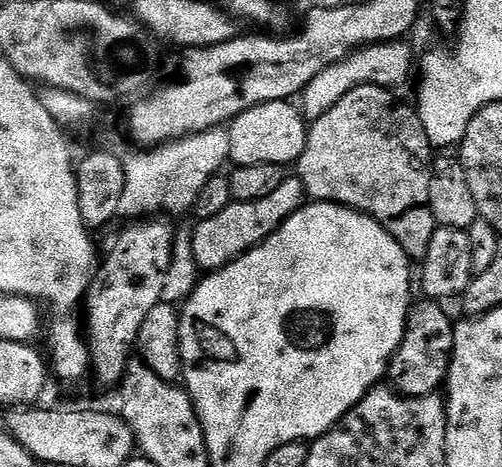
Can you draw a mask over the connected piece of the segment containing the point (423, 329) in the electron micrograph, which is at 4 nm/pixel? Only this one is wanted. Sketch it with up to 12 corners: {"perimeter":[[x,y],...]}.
{"perimeter":[[415,302],[390,359],[400,395],[445,384],[455,320],[441,302]]}

